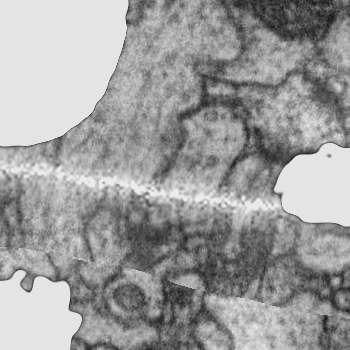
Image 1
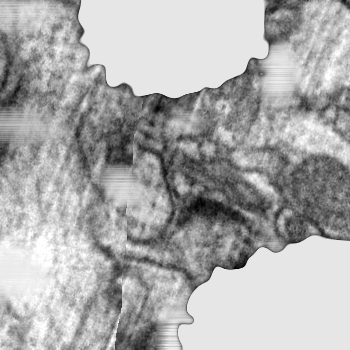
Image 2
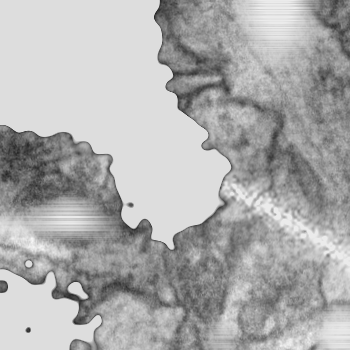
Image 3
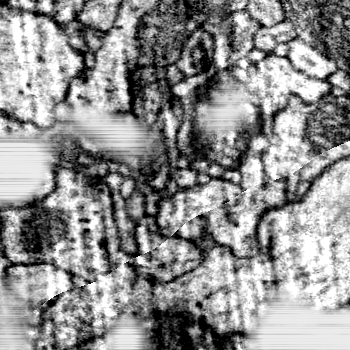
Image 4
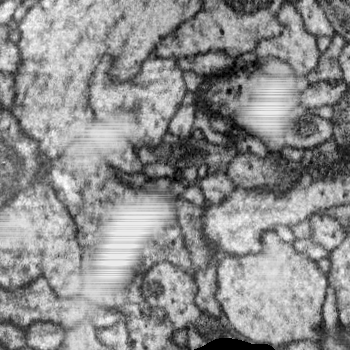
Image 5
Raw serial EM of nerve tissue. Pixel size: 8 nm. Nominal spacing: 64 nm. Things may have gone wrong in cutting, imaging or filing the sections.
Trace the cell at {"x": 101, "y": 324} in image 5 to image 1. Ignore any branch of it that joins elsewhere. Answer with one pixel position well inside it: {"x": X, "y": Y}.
{"x": 90, "y": 322}

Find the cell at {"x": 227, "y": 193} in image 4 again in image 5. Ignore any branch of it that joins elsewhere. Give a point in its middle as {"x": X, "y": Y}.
{"x": 138, "y": 109}

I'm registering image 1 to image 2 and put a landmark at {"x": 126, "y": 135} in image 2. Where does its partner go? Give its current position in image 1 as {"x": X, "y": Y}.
{"x": 143, "y": 224}

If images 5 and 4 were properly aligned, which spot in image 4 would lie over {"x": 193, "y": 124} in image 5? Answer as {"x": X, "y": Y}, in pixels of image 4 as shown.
{"x": 187, "y": 167}

